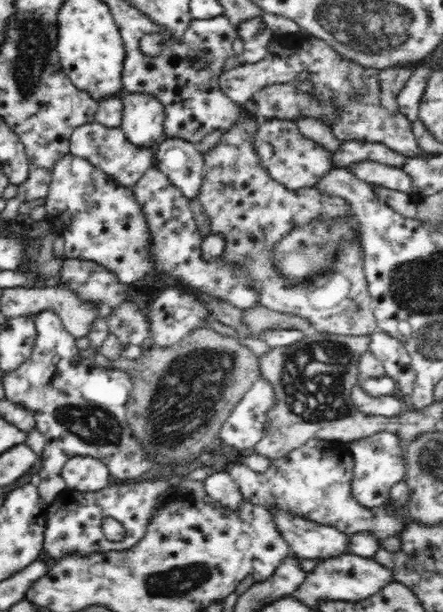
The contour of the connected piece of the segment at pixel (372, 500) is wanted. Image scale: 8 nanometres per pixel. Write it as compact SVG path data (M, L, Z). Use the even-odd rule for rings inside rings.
M375 433L358 441L348 443L348 449L355 462L354 477L351 484L353 498L359 505L373 509L385 504L389 491L397 482L405 478L405 447L397 434Z

